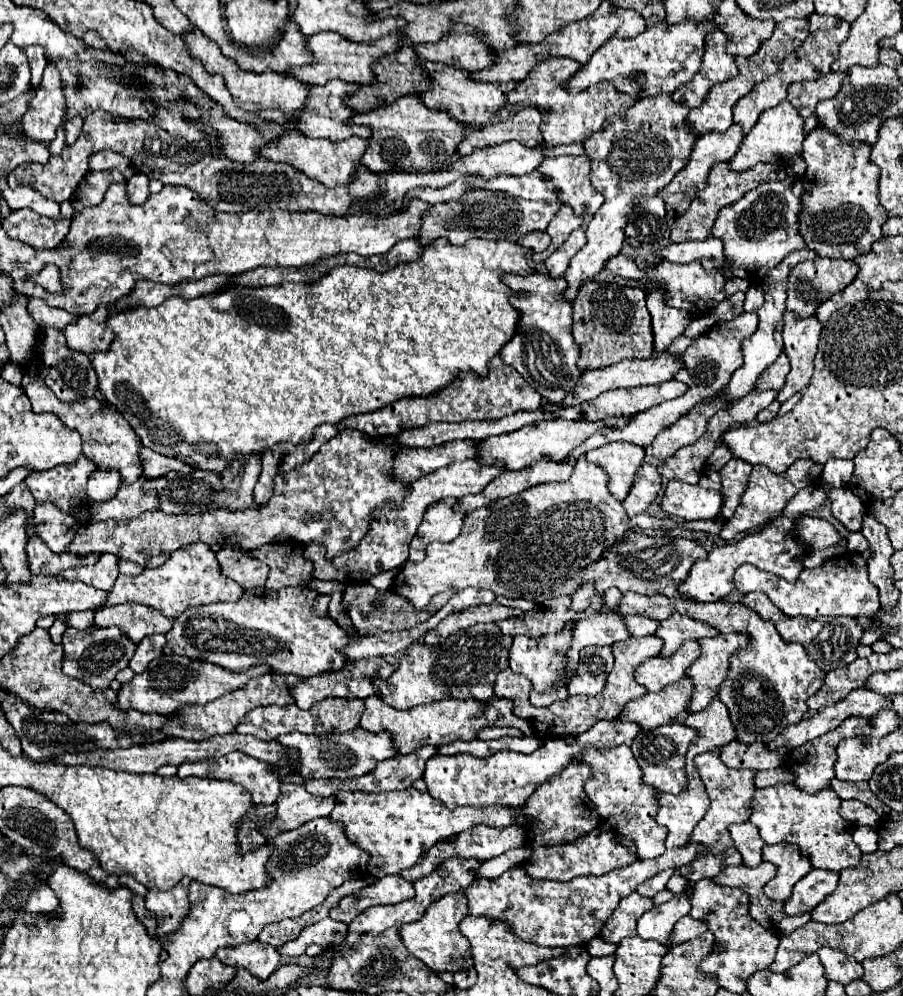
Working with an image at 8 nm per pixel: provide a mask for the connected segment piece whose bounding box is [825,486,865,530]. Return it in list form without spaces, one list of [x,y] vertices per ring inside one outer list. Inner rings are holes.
[[[827,488],[829,500],[831,500],[831,510],[833,514],[849,528],[849,530],[861,530],[861,512],[863,512],[863,502],[849,490],[849,488]]]

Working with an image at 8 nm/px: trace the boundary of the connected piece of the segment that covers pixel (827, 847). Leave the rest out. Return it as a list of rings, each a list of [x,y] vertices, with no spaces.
[[[777,784],[755,792],[751,822],[759,828],[759,836],[767,844],[797,844],[801,852],[811,858],[813,866],[841,872],[859,862],[861,850],[851,838],[855,824],[849,824],[849,820],[839,816],[839,804],[841,800],[833,788],[823,788],[821,792],[809,794],[795,784]]]

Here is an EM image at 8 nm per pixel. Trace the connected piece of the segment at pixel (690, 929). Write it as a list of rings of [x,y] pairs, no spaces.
[[[685,916],[681,918],[674,926],[673,940],[679,942],[687,942],[687,940],[693,940],[695,936],[701,936],[705,930],[707,930],[707,924],[705,920],[697,920],[697,918],[691,918],[691,916]]]

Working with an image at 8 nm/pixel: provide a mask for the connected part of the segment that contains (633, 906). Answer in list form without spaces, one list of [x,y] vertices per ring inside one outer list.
[[[633,892],[631,896],[625,896],[619,906],[613,910],[609,920],[605,922],[601,930],[601,938],[611,944],[619,944],[623,938],[635,936],[635,926],[641,914],[645,914],[649,908],[653,908],[653,900],[639,896]]]

